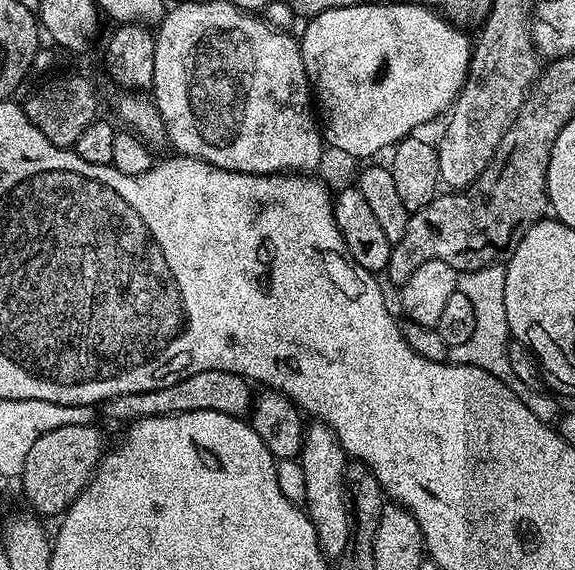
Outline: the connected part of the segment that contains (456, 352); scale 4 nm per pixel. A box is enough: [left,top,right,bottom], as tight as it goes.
[450,263,534,405]

